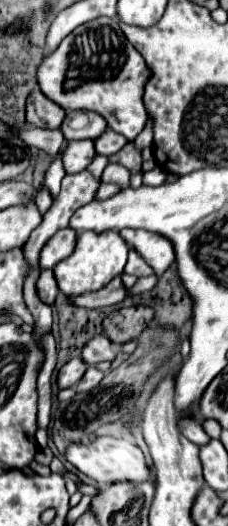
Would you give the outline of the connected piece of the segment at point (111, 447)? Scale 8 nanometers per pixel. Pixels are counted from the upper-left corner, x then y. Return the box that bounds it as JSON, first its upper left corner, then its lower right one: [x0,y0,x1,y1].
[67,437,151,483]

